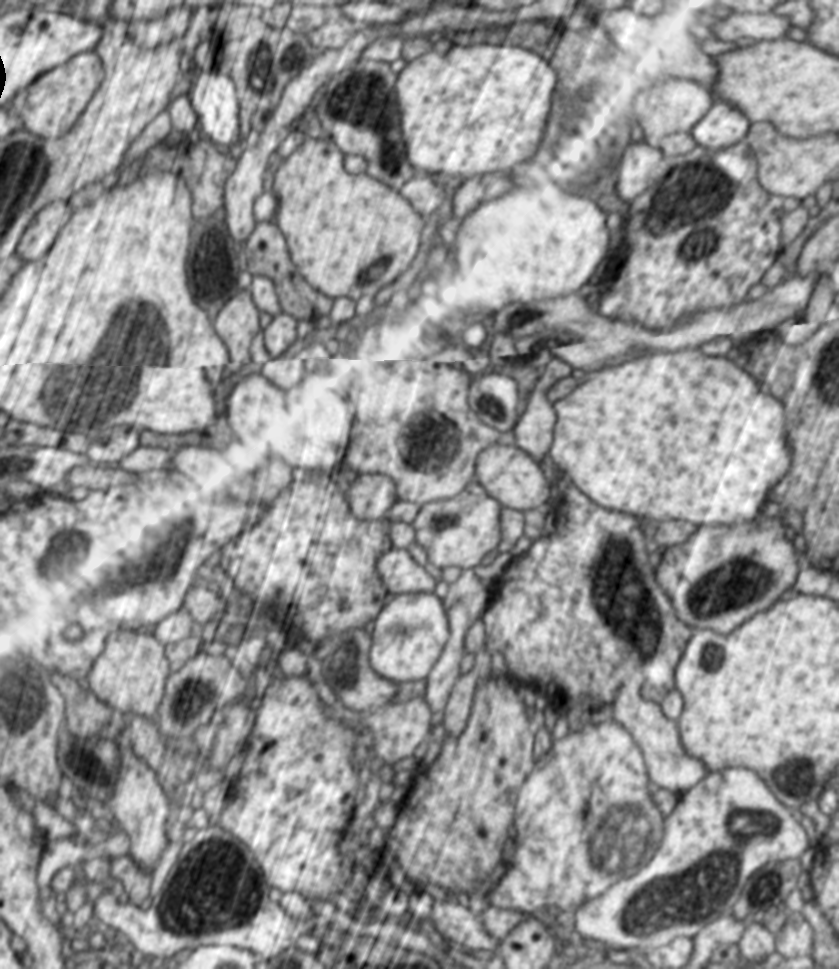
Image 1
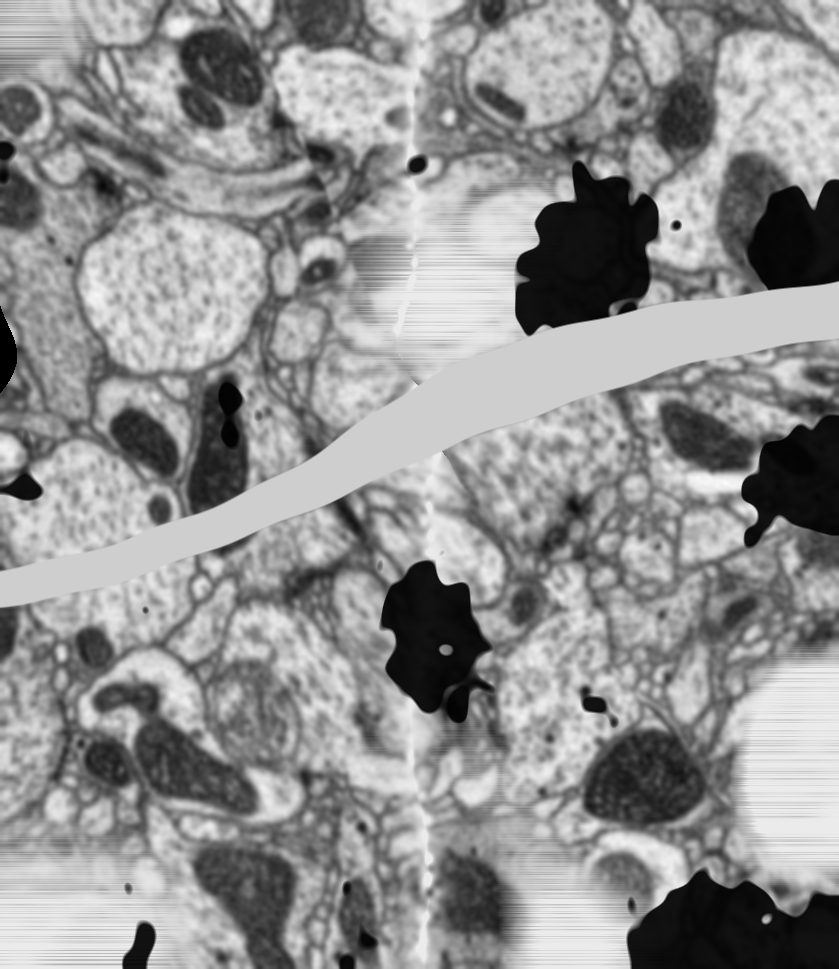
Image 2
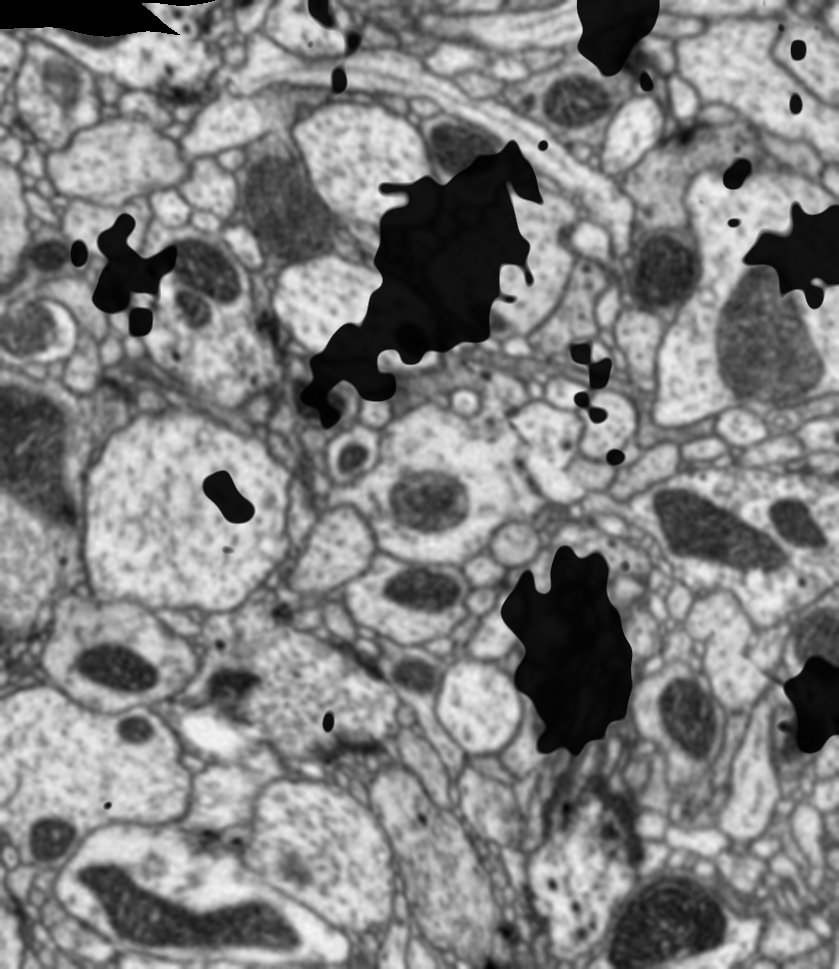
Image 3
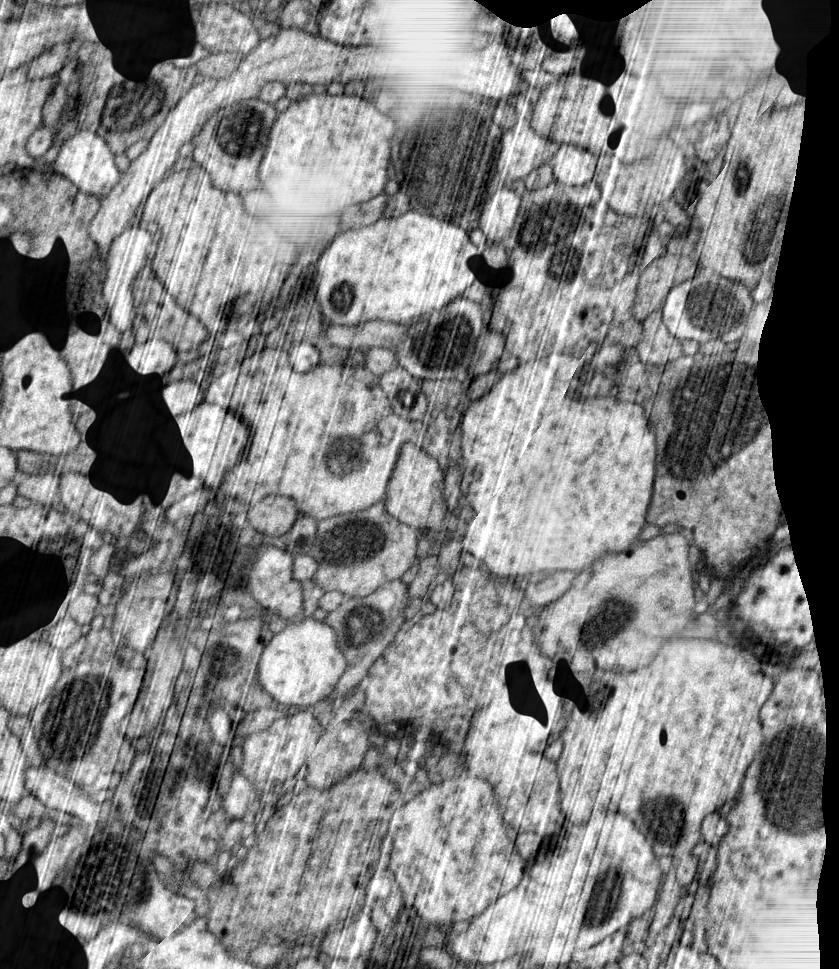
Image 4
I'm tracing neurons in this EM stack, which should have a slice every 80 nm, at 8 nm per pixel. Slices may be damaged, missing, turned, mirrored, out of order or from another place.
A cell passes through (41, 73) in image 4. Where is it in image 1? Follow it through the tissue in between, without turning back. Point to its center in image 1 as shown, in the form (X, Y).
(173, 26)

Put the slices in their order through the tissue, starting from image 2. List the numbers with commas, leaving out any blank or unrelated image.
2, 1, 3, 4

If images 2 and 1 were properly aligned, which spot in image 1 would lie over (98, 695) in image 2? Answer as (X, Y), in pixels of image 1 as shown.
(780, 822)

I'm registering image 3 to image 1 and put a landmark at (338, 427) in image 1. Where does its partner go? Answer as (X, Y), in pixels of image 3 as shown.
(533, 467)

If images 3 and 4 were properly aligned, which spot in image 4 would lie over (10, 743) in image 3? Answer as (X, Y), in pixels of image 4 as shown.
(714, 699)

